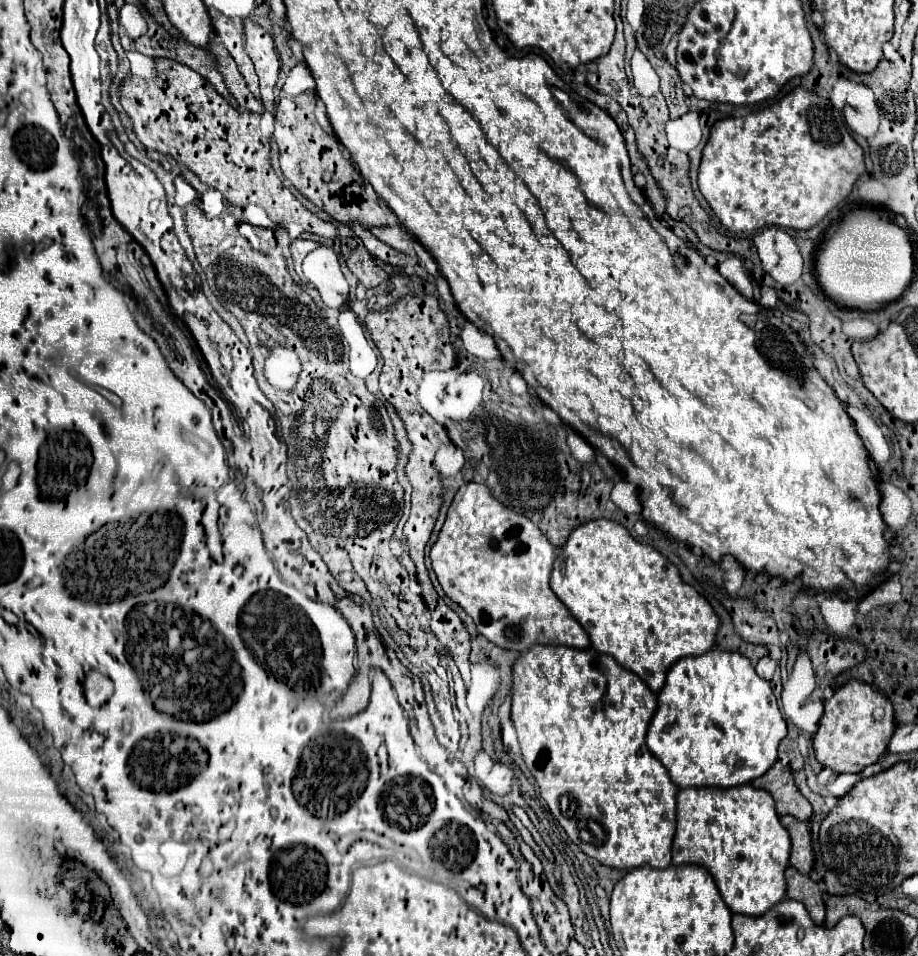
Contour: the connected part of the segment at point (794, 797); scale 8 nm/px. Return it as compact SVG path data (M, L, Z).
M774 763L768 773L764 773L762 777L752 781L754 787L758 789L766 789L774 801L776 801L776 811L778 815L792 815L800 821L810 819L812 815L812 805L808 803L808 799L804 799L792 779L792 771L790 767L784 767L782 763Z

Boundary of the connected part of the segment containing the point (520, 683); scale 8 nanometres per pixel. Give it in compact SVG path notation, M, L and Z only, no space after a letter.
M532 645L526 653L522 653L516 663L512 665L512 723L518 735L518 743L522 749L522 759L530 773L536 777L536 783L540 787L540 795L546 801L550 813L554 819L564 827L568 837L588 855L596 861L602 861L604 865L618 867L618 869L634 869L640 865L652 865L656 869L666 869L670 865L670 849L672 849L672 837L676 829L676 793L678 787L670 781L670 775L666 773L664 765L648 751L644 737L650 723L650 717L656 709L656 693L648 689L648 685L634 673L622 669L610 655L604 655L592 647L588 649L574 649L574 647L554 647L554 645Z

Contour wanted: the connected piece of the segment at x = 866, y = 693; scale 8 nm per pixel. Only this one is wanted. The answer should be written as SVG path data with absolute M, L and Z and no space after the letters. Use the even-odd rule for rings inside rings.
M848 681L824 701L824 713L814 733L814 755L818 763L836 773L860 773L878 761L894 733L892 703L874 687L862 681Z

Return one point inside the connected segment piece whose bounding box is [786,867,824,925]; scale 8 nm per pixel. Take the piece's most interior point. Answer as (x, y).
(800, 887)

